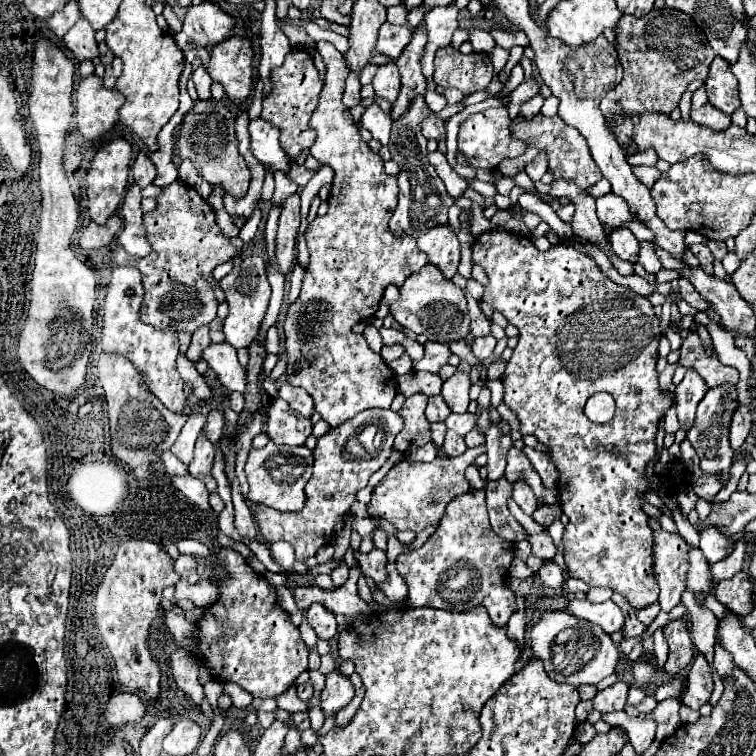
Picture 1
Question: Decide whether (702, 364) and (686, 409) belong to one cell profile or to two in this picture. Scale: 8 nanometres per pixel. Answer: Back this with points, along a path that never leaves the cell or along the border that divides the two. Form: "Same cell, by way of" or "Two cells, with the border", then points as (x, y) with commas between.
Two cells, with the border (687, 370), (693, 369), (694, 371), (696, 371), (696, 373), (700, 375), (700, 377), (704, 380), (704, 383), (709, 388)

